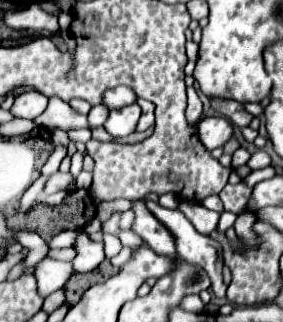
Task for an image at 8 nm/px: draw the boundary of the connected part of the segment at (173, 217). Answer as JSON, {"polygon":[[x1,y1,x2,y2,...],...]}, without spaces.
{"polygon":[[146,202,148,210,158,218,176,240,176,252,182,260,190,262,192,266,200,266,212,280,212,292,218,298,226,296,226,284,222,282,222,258,220,246,212,242,208,236,202,236,194,230,192,222,180,210,168,210,154,202]]}

